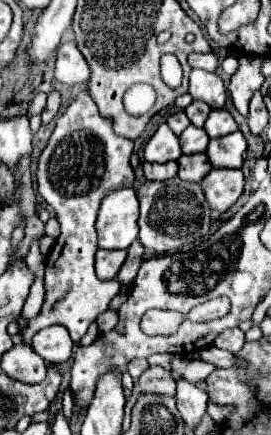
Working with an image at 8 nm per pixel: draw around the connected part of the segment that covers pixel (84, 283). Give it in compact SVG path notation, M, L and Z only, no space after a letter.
M82 90L58 118L48 146L40 154L36 182L42 200L54 208L62 232L56 238L56 246L52 246L48 254L48 268L44 274L46 302L40 314L32 320L26 320L22 316L18 318L24 344L30 344L32 336L40 328L48 328L54 324L66 326L72 340L80 342L88 326L98 318L98 314L108 310L110 300L118 294L120 284L116 278L100 280L96 276L94 254L98 250L98 240L94 224L102 198L114 190L132 186L132 148L134 142L114 134L110 122L98 114L98 106L86 90Z

